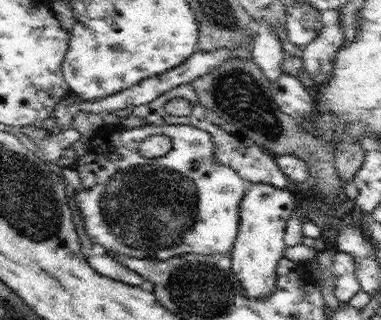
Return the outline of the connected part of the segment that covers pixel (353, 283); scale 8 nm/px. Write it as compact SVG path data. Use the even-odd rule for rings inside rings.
M336 250L333 271L333 275L335 275L335 297L339 302L347 303L361 289L359 279L355 275L355 258Z

